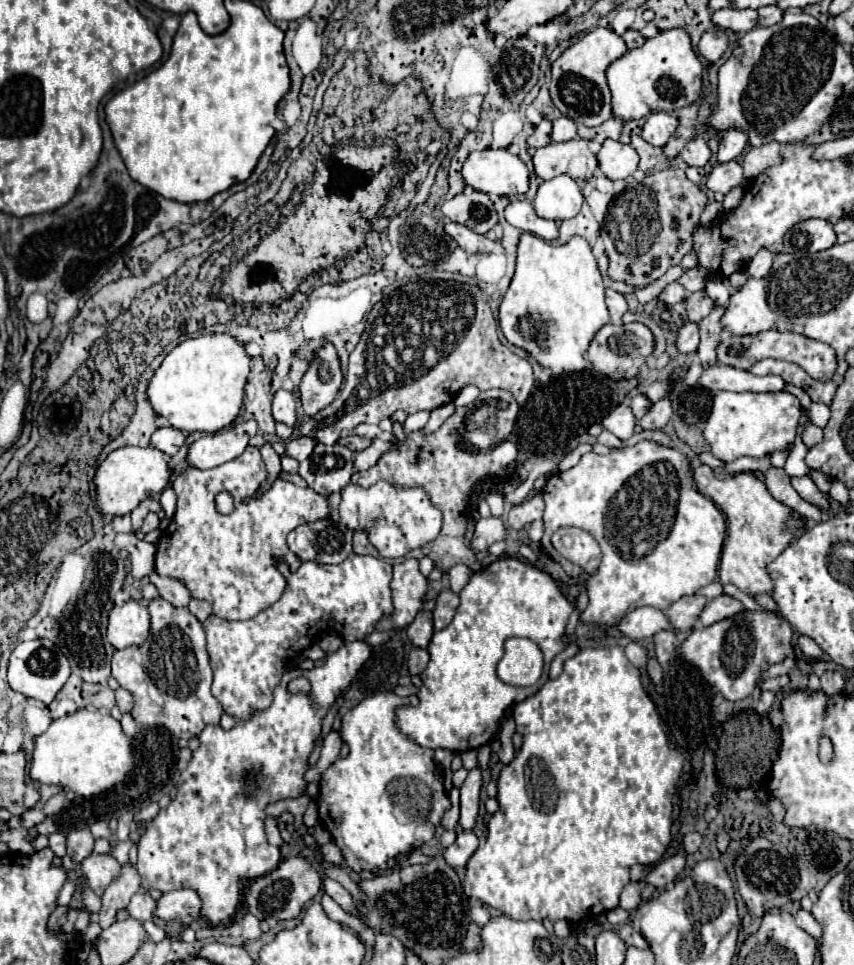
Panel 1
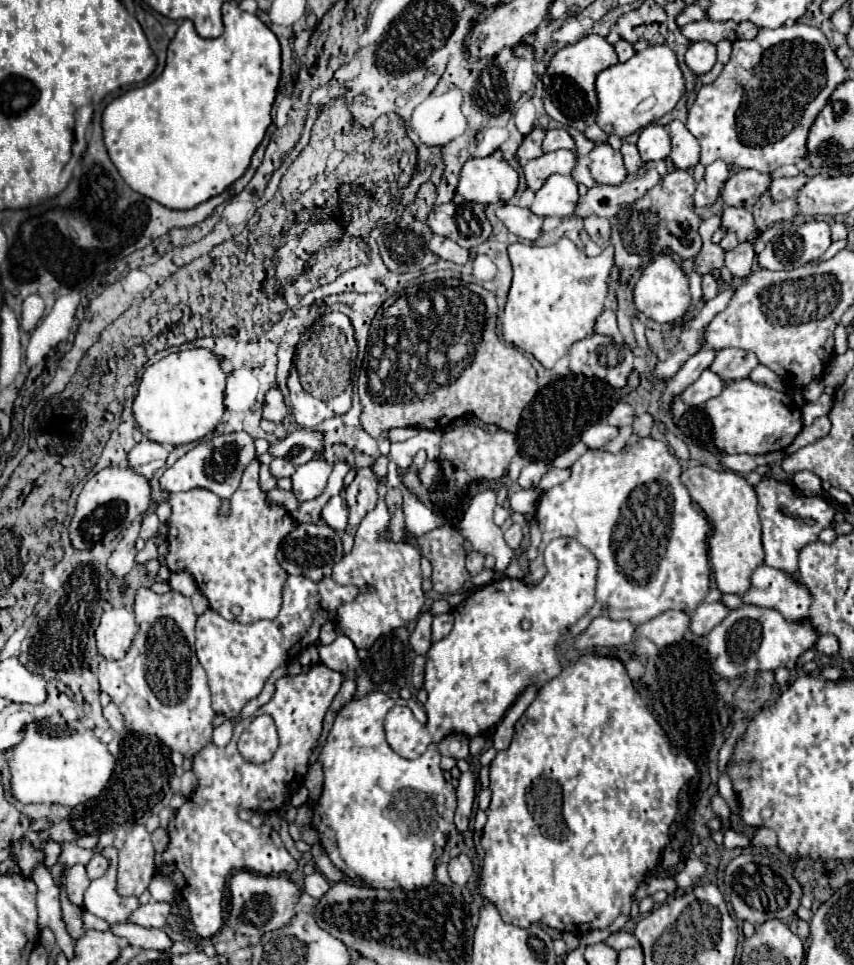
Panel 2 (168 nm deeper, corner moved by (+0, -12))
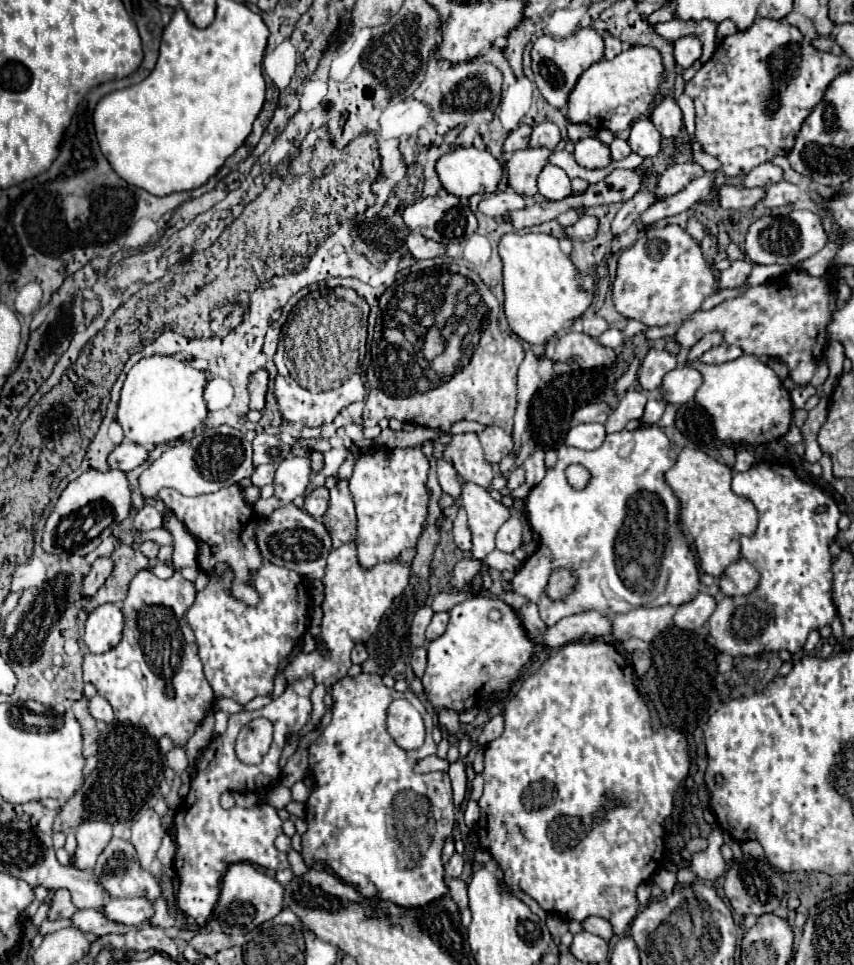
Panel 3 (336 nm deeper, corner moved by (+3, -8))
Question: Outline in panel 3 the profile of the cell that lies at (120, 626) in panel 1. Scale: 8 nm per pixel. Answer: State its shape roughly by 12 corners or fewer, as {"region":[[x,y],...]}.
{"region":[[104,603],[88,615],[84,643],[106,653],[122,639],[120,605]]}

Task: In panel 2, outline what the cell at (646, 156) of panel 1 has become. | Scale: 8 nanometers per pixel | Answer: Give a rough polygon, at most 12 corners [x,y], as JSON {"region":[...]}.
{"region":[[623,143],[621,153],[627,173],[643,165],[637,145]]}

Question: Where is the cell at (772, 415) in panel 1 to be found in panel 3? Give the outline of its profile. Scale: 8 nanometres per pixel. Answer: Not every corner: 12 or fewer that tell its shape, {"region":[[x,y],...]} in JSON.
{"region":[[754,355],[706,365],[696,393],[728,445],[766,445],[792,401]]}

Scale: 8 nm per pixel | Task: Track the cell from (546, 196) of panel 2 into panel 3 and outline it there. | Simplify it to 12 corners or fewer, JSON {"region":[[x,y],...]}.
{"region":[[552,163],[538,175],[548,201],[572,195],[568,175]]}

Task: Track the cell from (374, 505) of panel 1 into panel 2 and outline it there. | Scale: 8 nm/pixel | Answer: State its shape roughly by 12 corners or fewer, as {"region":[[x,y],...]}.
{"region":[[335,495],[321,519],[335,531],[345,531],[345,499]]}

